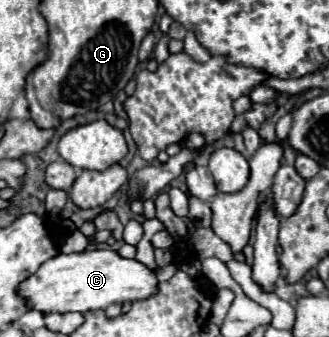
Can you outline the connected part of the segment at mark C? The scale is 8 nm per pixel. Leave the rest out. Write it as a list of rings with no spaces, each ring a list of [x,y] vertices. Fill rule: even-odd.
[[[92,249],[82,253],[58,253],[42,263],[34,275],[18,285],[18,295],[26,301],[28,309],[40,313],[68,313],[68,311],[94,311],[106,309],[110,303],[140,301],[156,293],[158,281],[154,271],[134,259],[122,259],[112,249]]]

